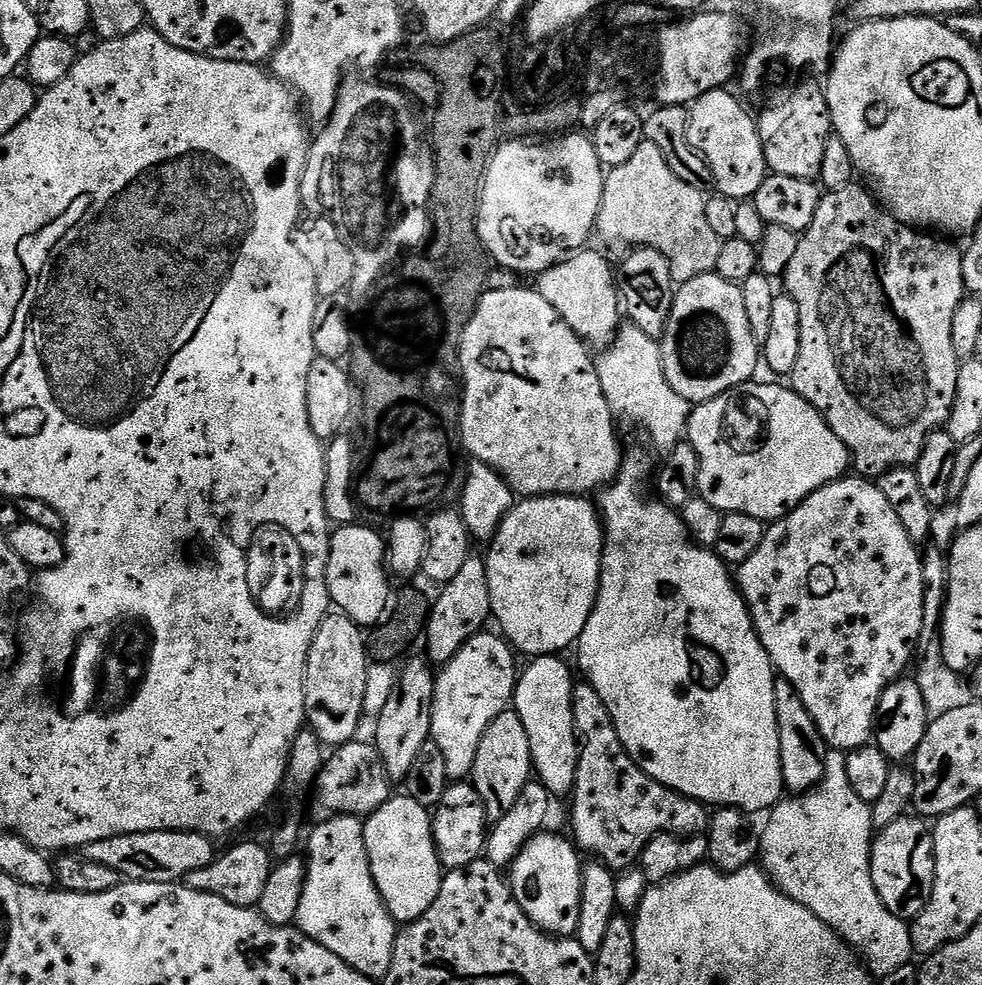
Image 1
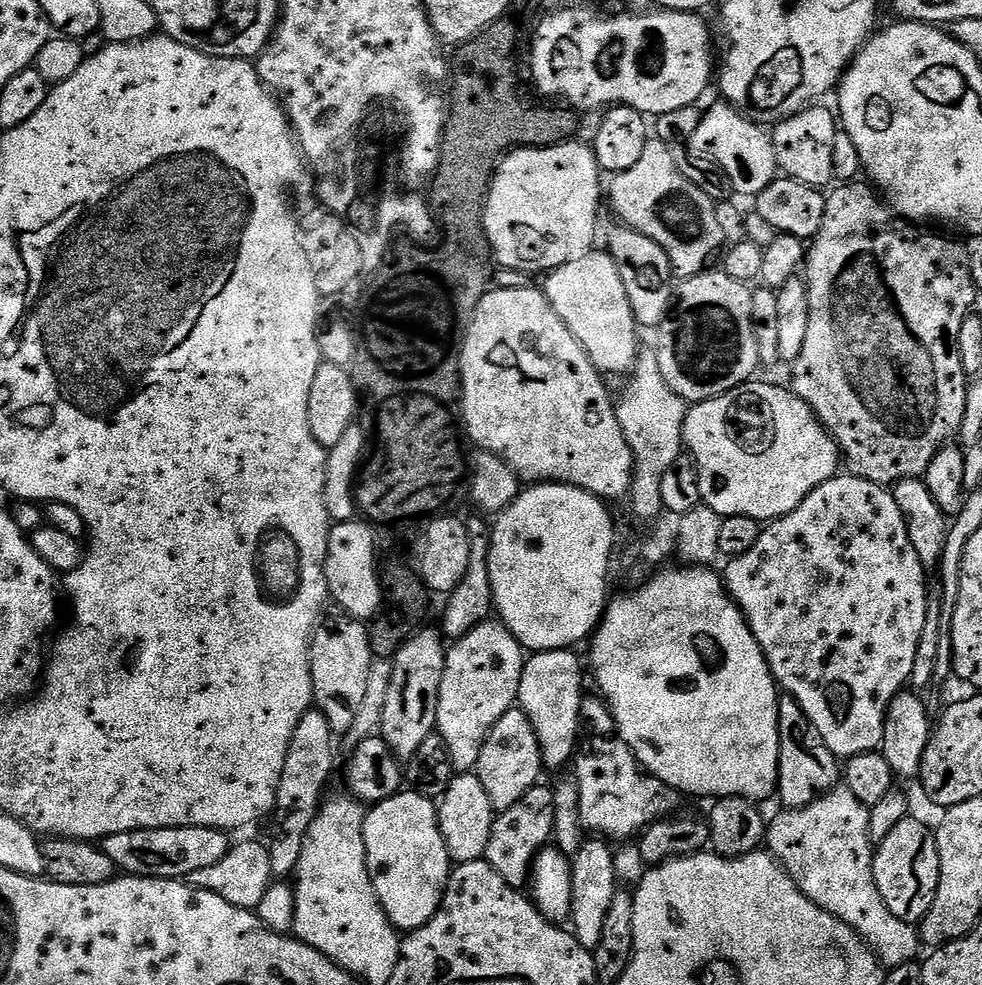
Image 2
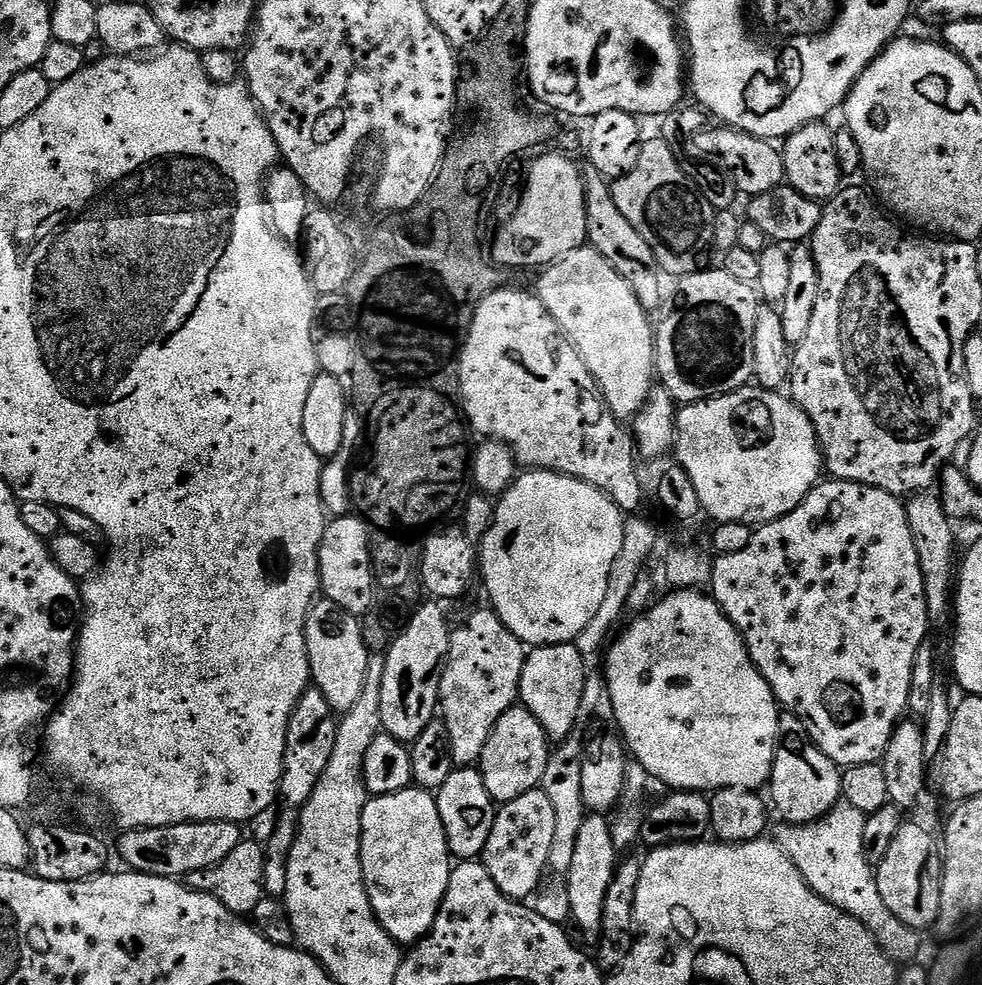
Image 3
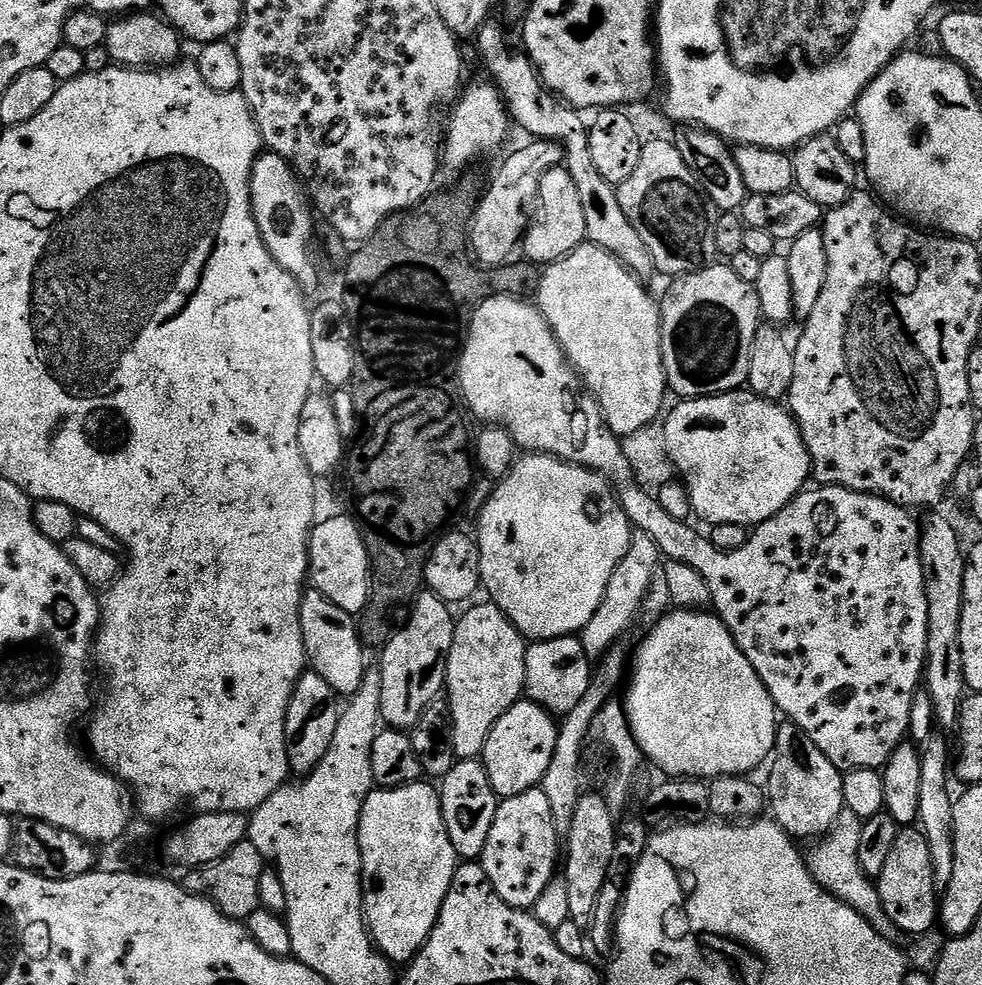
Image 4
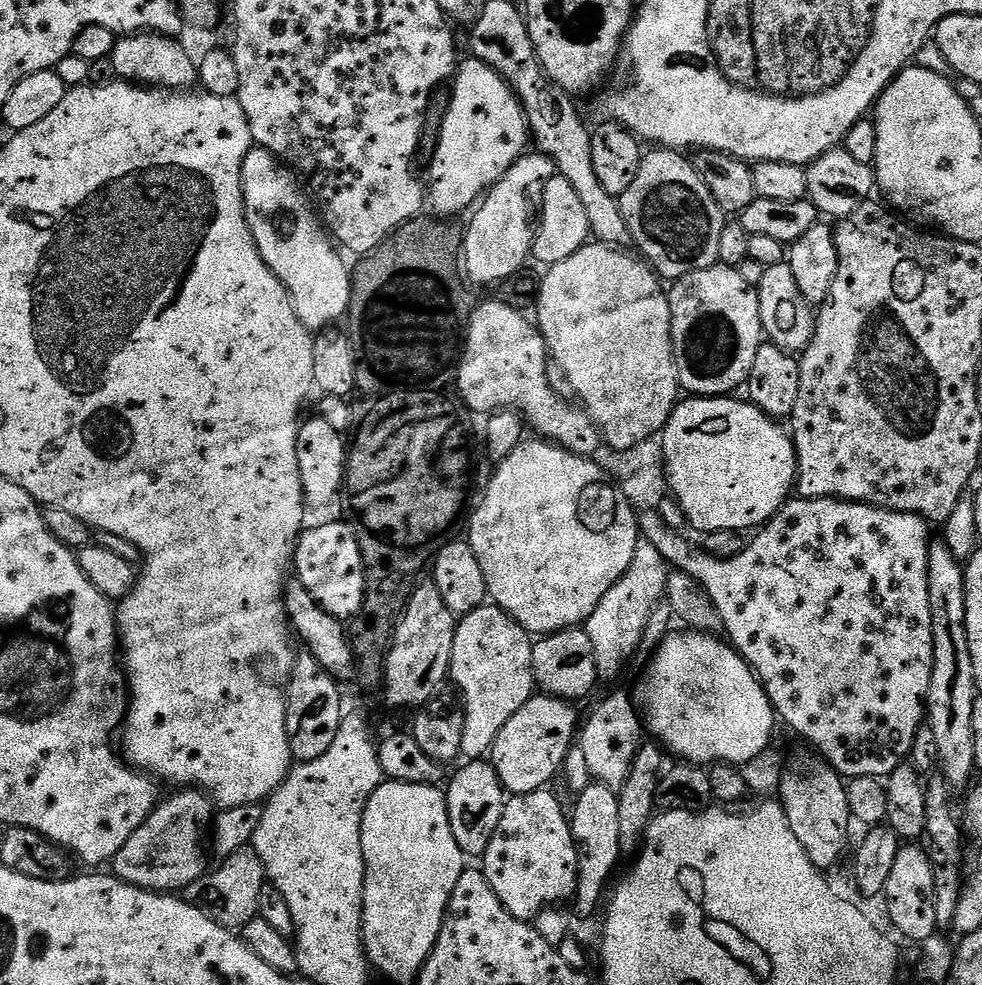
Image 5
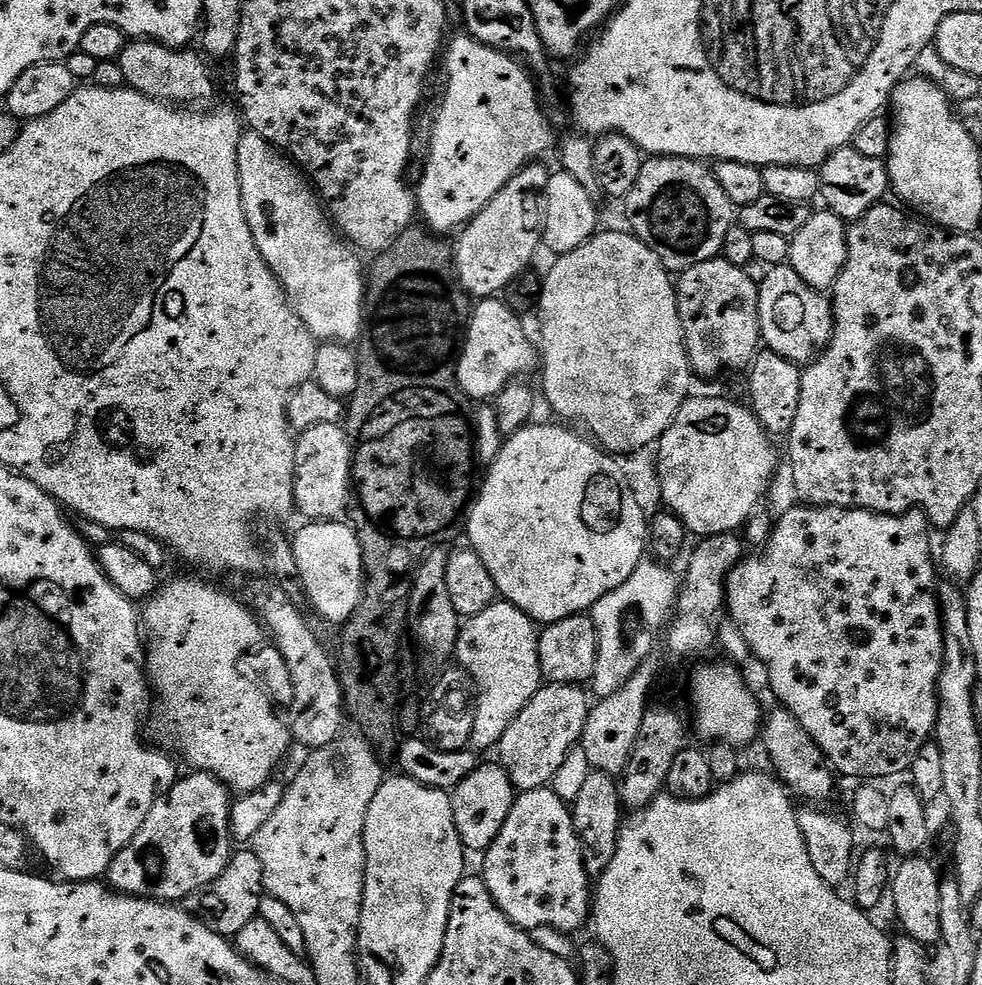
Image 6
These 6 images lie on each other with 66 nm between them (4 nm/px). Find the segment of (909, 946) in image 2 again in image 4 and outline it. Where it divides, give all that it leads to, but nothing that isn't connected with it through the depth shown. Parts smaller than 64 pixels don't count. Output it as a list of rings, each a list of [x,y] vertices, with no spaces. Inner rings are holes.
[[[844,811],[838,823],[834,825],[831,832],[819,842],[813,843],[809,852],[806,852],[808,869],[810,874],[830,895],[846,902],[862,918],[866,918],[883,936],[892,938],[897,935],[897,930],[890,922],[886,910],[880,901],[880,891],[876,889],[871,877],[868,877],[859,865],[859,836],[862,821],[854,813]]]

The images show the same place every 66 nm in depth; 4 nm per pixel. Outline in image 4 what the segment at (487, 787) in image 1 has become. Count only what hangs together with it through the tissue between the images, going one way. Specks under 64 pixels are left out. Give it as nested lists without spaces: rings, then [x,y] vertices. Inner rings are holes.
[[[527,698],[510,706],[510,710],[506,710],[506,714],[494,722],[494,730],[490,730],[486,738],[482,763],[497,797],[522,794],[542,784],[554,757],[559,732],[557,717]]]

